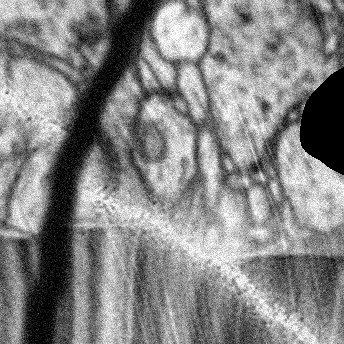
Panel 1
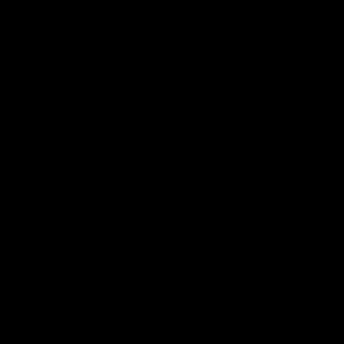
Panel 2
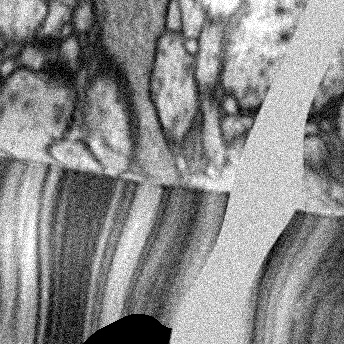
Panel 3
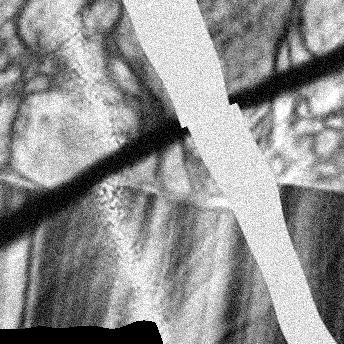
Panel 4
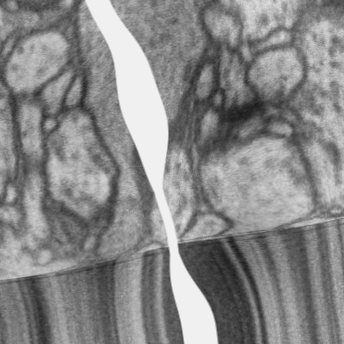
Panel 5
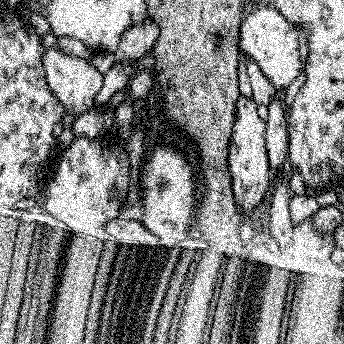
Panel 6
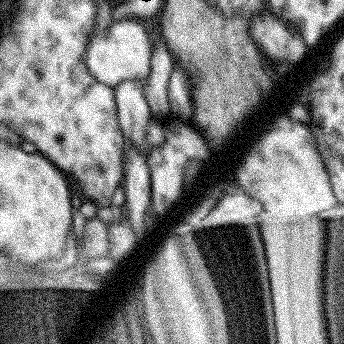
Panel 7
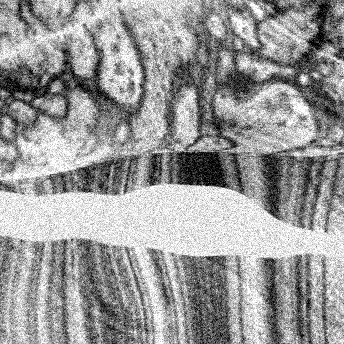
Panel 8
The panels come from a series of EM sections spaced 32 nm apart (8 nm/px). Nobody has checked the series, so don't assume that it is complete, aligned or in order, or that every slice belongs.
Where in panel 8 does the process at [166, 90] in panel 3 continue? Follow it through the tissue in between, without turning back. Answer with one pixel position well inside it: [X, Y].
[121, 71]

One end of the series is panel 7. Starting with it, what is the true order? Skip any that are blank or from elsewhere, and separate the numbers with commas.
7, 1, 4, 5, 3, 6, 8

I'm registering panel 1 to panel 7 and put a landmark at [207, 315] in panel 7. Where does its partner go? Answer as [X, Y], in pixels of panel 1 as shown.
[94, 310]

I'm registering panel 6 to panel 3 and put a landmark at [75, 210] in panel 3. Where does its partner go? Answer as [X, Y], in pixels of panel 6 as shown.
[129, 272]

